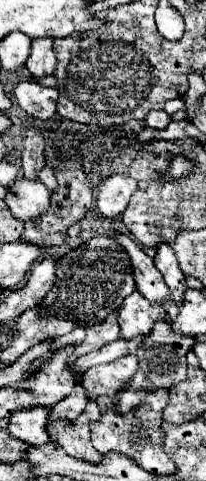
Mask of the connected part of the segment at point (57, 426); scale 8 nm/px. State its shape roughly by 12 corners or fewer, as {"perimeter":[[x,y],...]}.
{"perimeter":[[91,399],[77,421],[49,421],[47,433],[67,455],[101,461],[91,447],[89,423],[99,419]]}

